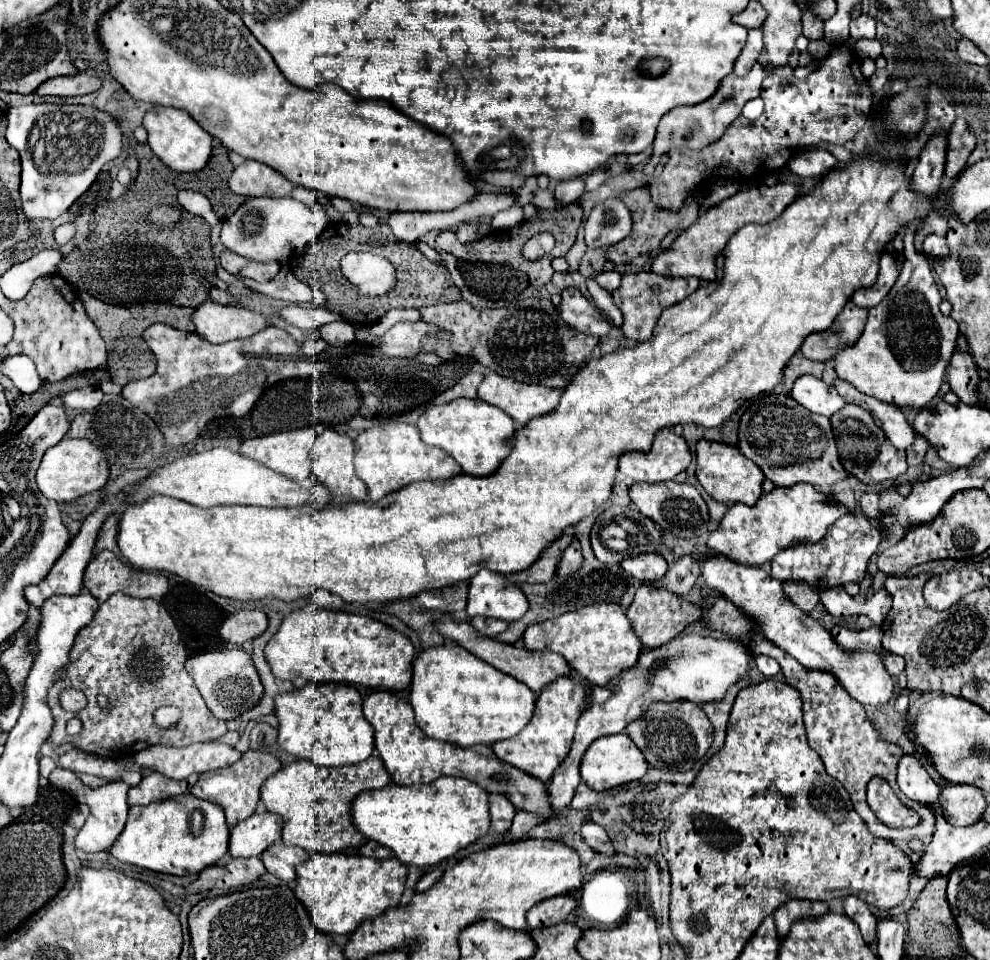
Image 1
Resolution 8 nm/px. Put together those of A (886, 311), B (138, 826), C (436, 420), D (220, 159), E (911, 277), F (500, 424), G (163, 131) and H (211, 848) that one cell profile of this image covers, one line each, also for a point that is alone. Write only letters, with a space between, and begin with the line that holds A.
A E
B H
C F
D
G

